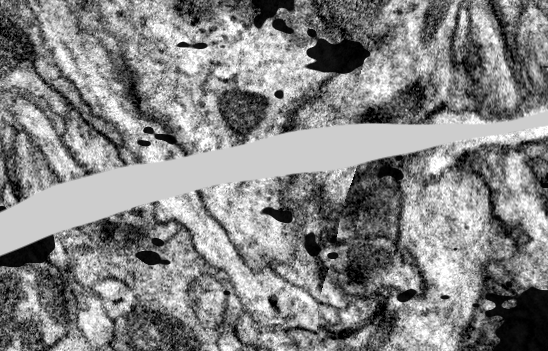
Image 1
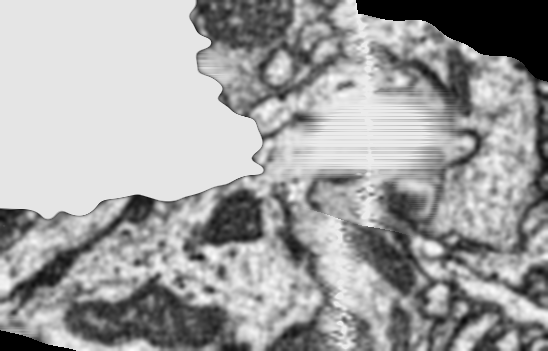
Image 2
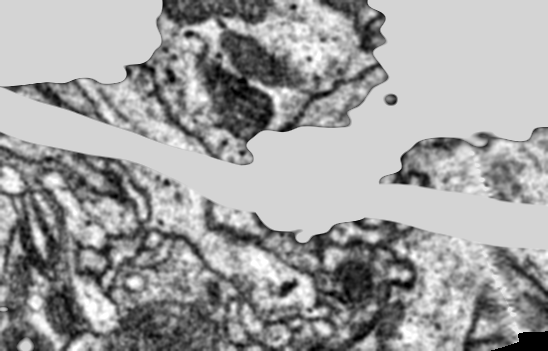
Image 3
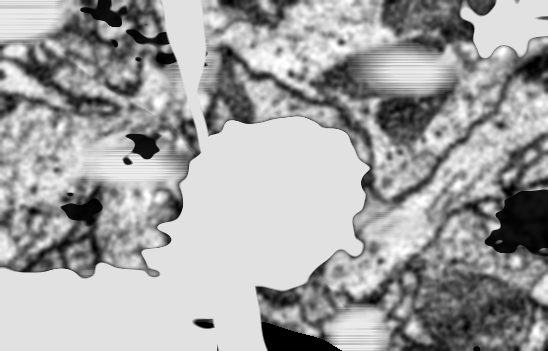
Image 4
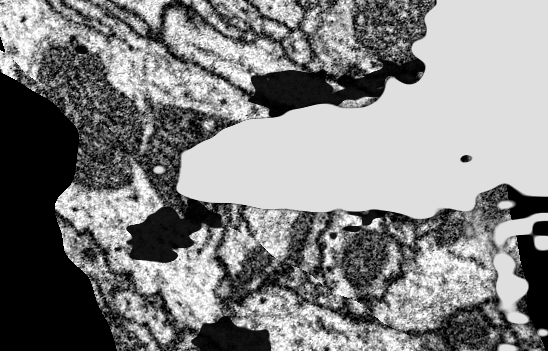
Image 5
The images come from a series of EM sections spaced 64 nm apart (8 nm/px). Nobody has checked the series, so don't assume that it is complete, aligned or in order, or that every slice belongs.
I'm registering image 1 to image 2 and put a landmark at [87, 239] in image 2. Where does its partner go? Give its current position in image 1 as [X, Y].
[104, 43]

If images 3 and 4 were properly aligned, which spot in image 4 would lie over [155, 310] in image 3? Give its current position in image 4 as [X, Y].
[494, 288]

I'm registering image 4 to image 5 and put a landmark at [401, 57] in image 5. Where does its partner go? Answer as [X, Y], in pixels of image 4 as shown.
[429, 306]

